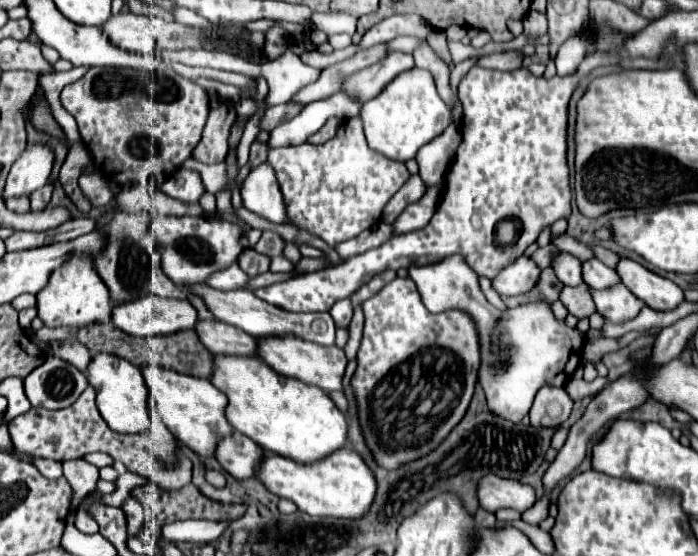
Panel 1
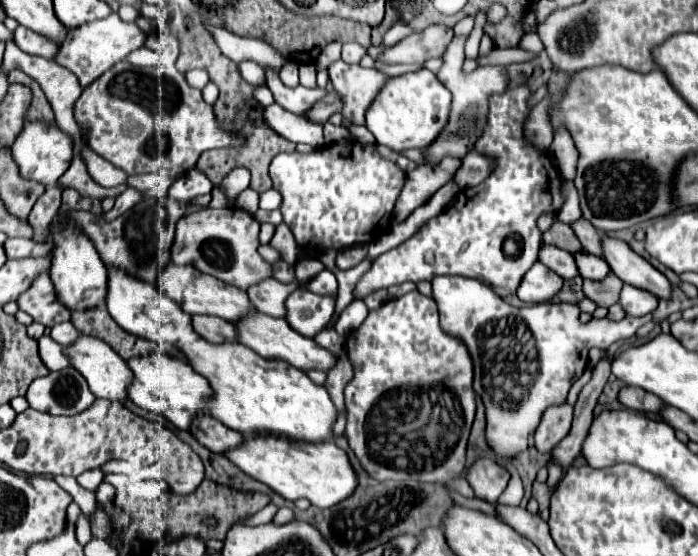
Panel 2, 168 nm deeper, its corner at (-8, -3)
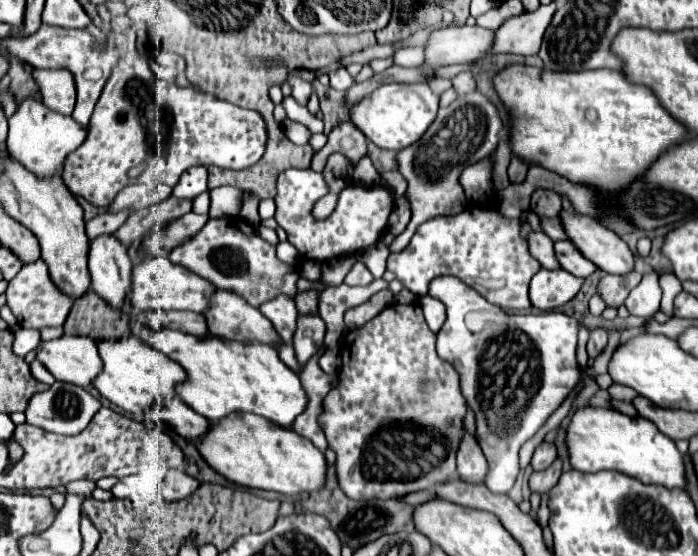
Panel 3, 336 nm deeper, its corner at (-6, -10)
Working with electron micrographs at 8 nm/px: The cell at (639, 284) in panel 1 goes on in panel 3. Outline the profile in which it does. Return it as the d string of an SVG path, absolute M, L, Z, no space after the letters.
M561 212L563 226L579 252L607 274L625 276L635 270L635 256L629 246L593 216Z

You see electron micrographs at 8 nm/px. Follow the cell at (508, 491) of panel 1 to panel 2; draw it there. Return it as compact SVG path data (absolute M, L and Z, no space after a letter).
M477 459L467 469L467 481L473 487L475 497L489 501L489 503L495 503L507 487L509 473L505 473L505 469L501 469L491 459Z

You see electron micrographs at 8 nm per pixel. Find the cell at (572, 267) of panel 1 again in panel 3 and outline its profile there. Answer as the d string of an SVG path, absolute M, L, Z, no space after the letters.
M543 232L529 234L529 252L531 252L531 256L535 256L535 260L539 260L541 268L547 268L547 270L561 268L561 264L557 262L557 256L555 256L555 250L553 250L553 242Z

